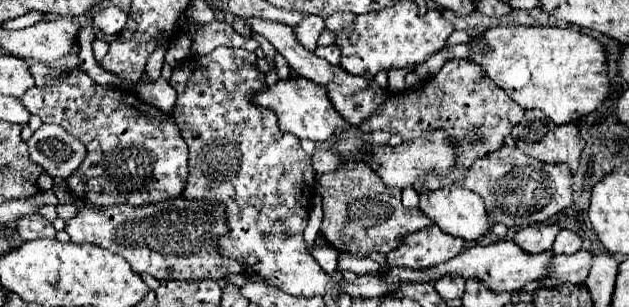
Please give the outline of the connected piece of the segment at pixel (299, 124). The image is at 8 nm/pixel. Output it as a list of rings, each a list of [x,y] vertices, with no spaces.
[[[289,76],[287,80],[277,80],[273,86],[265,86],[263,90],[255,92],[253,104],[275,112],[277,122],[279,122],[279,130],[291,132],[297,138],[311,138],[315,142],[325,142],[329,136],[333,136],[335,128],[343,128],[343,130],[349,128],[349,124],[333,108],[331,100],[325,92],[325,86],[313,84],[307,78]]]

